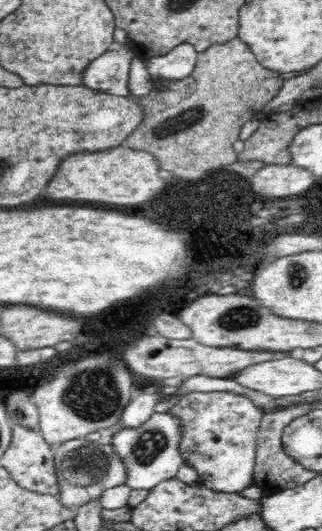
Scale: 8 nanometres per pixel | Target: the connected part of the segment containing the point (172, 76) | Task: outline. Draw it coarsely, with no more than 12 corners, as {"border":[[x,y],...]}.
{"border":[[189,42],[145,61],[152,78],[188,77],[198,50]]}

